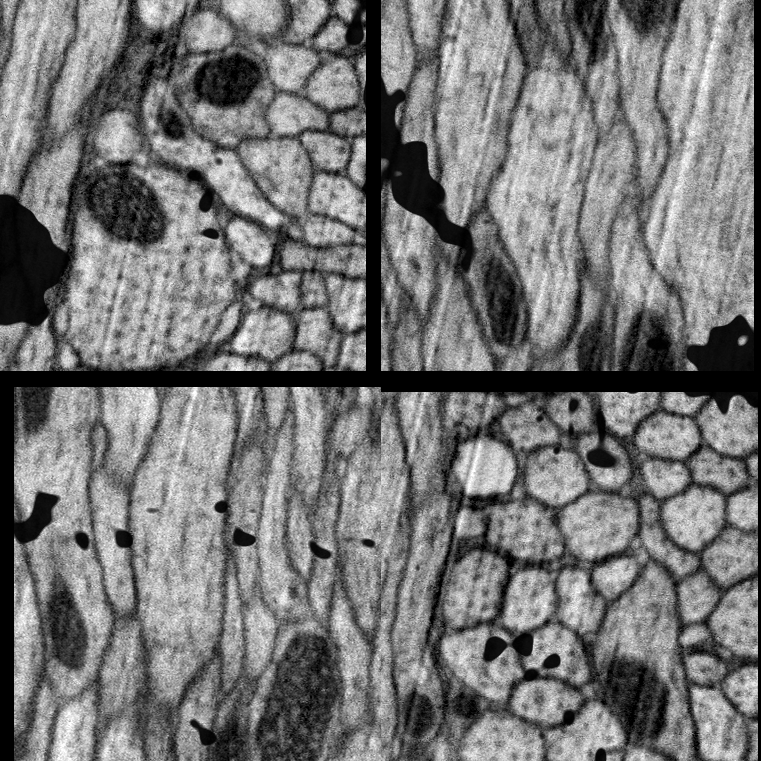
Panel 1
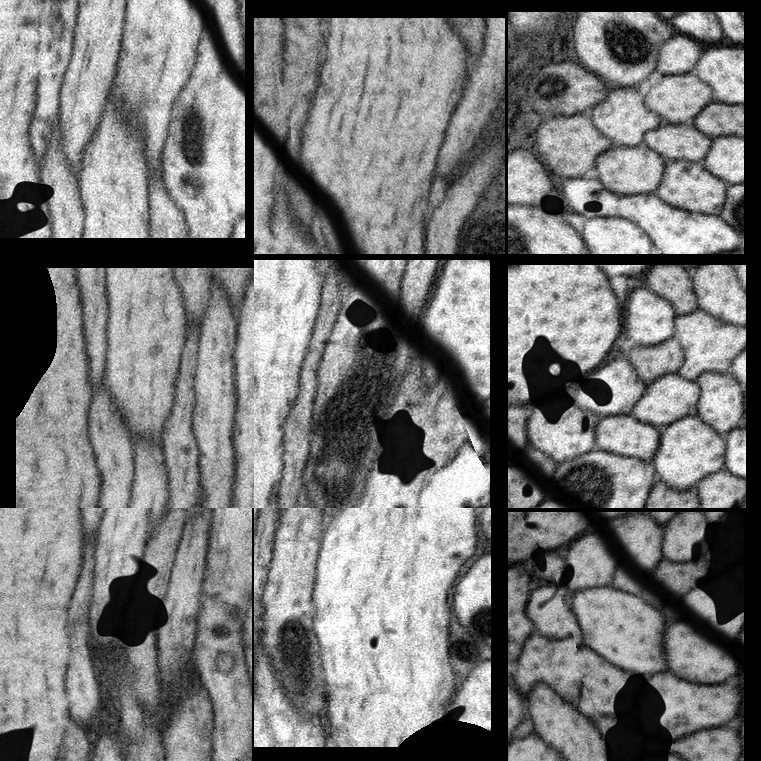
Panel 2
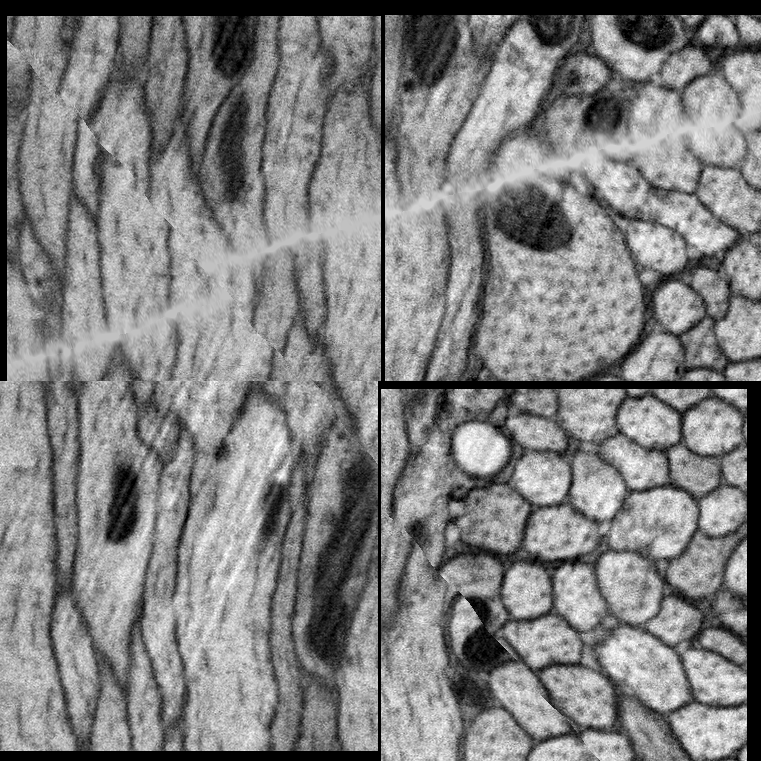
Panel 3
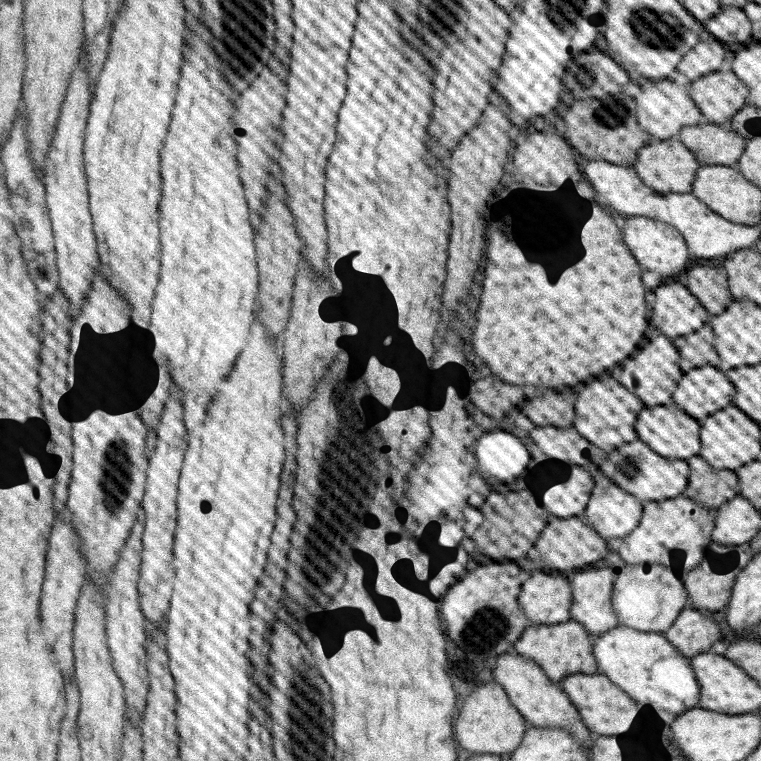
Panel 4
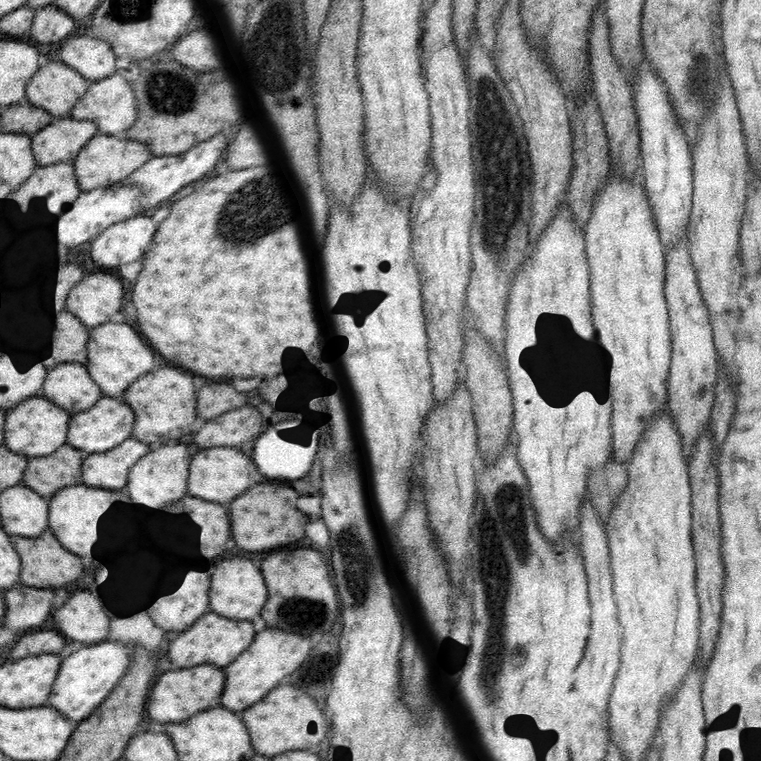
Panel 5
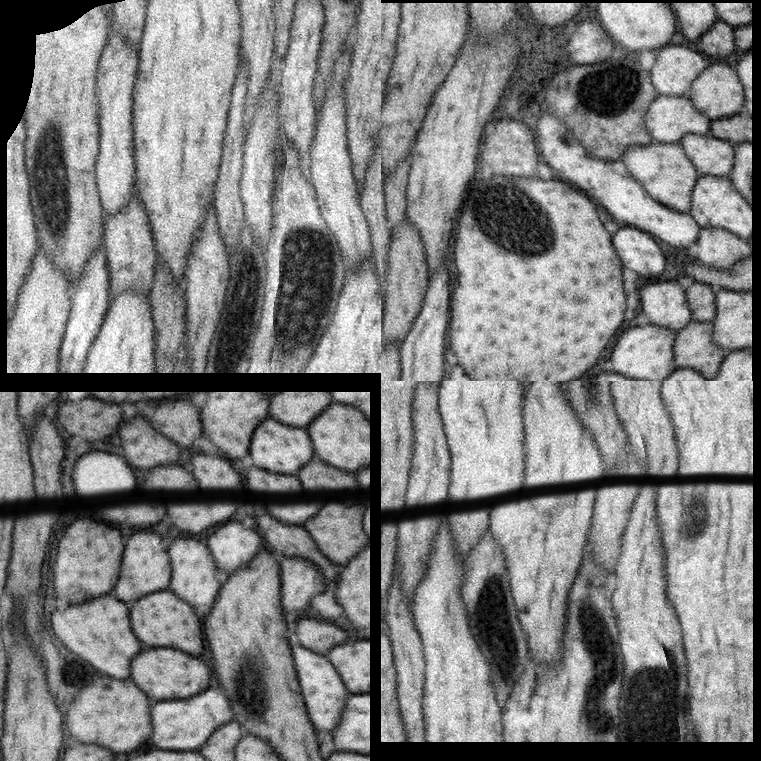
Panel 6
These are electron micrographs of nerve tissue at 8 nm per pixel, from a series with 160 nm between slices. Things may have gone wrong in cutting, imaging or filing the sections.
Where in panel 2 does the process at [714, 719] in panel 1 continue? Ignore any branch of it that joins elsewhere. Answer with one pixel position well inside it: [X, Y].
[623, 628]

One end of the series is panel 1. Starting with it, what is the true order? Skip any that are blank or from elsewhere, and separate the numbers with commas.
1, 6, 5, 3, 4, 2

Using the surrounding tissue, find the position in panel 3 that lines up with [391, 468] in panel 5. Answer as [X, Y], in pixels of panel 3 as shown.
[362, 459]

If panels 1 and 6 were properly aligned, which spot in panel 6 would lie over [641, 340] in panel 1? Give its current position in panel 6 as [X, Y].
[639, 711]

